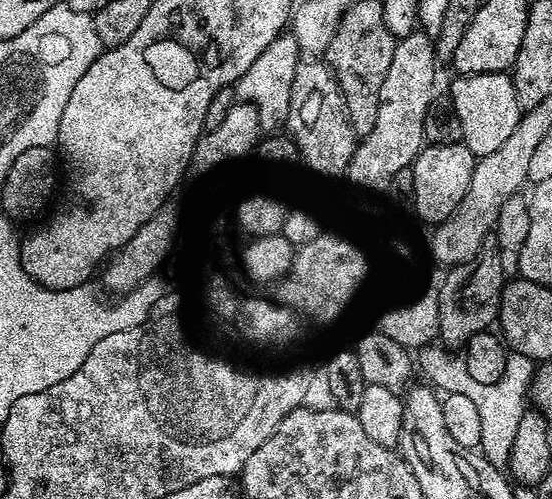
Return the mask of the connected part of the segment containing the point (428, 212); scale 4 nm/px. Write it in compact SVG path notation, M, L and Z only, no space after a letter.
M464 143L426 145L421 148L414 159L413 169L413 202L412 210L428 225L436 225L450 219L455 209L471 185L471 173L475 169L478 156L471 153Z

